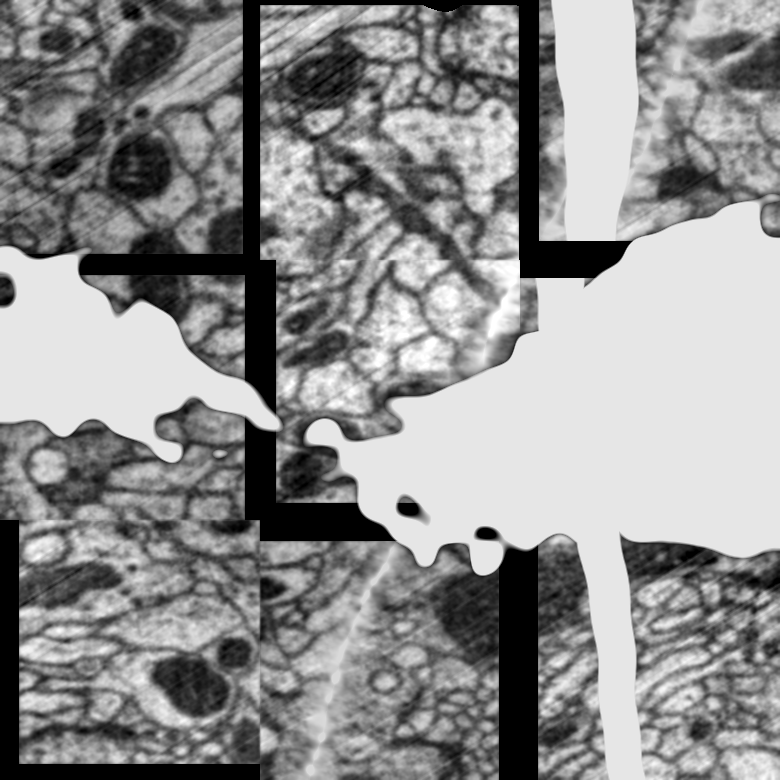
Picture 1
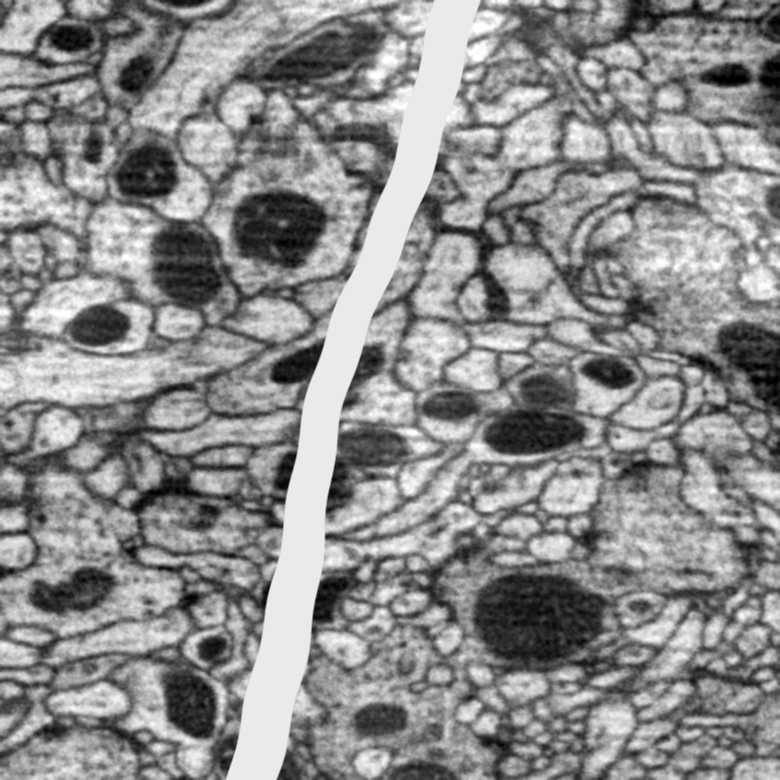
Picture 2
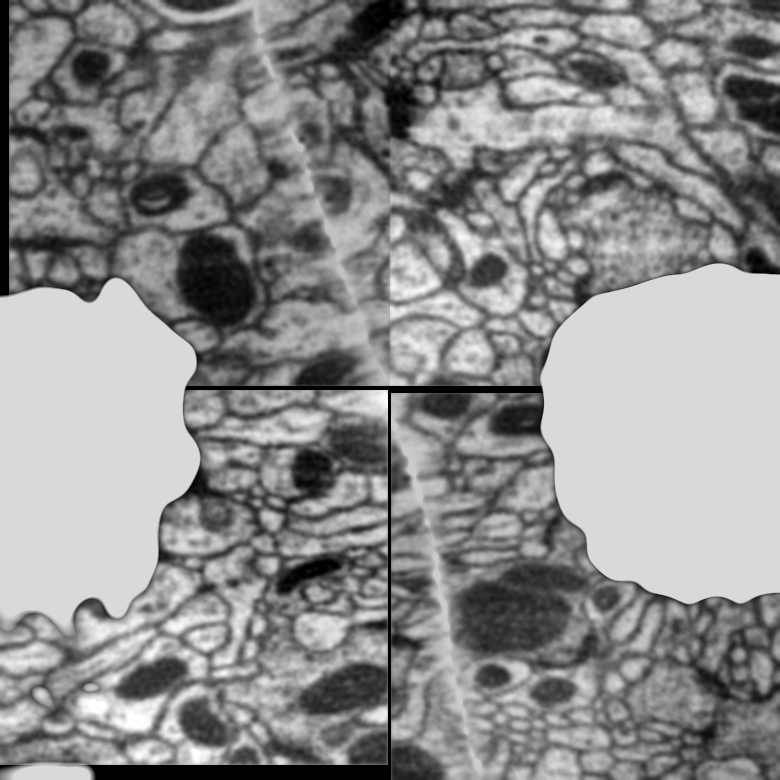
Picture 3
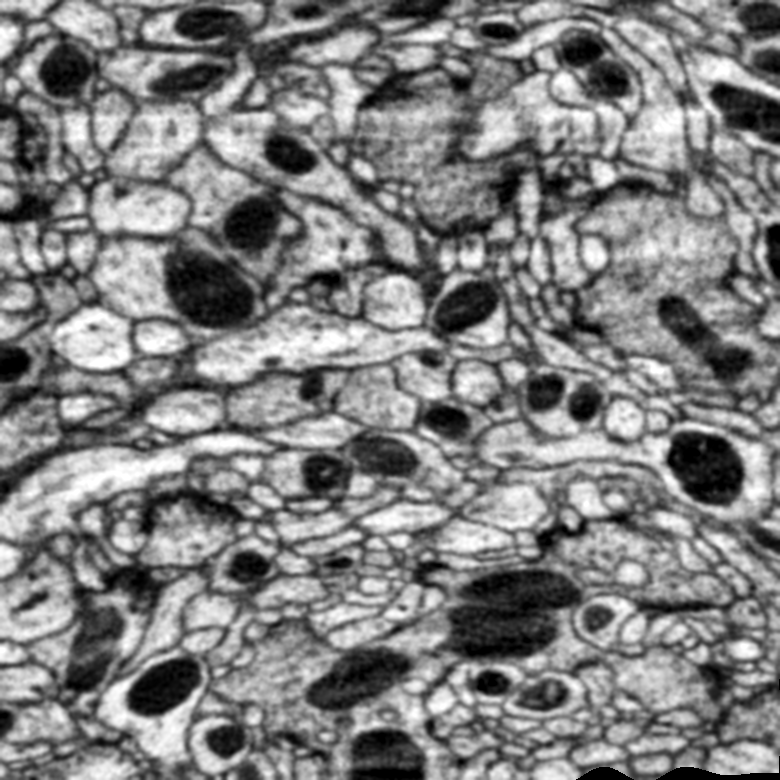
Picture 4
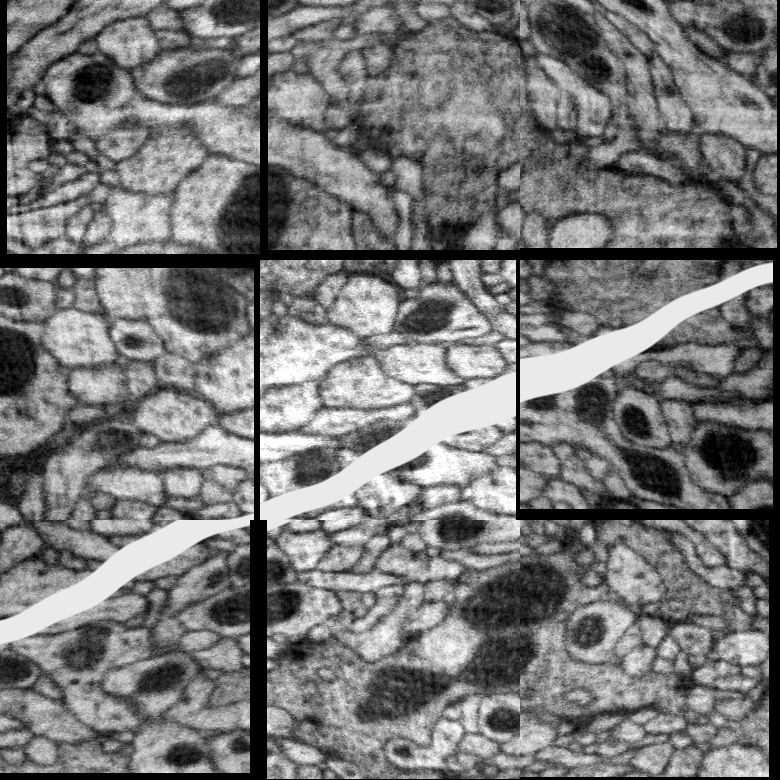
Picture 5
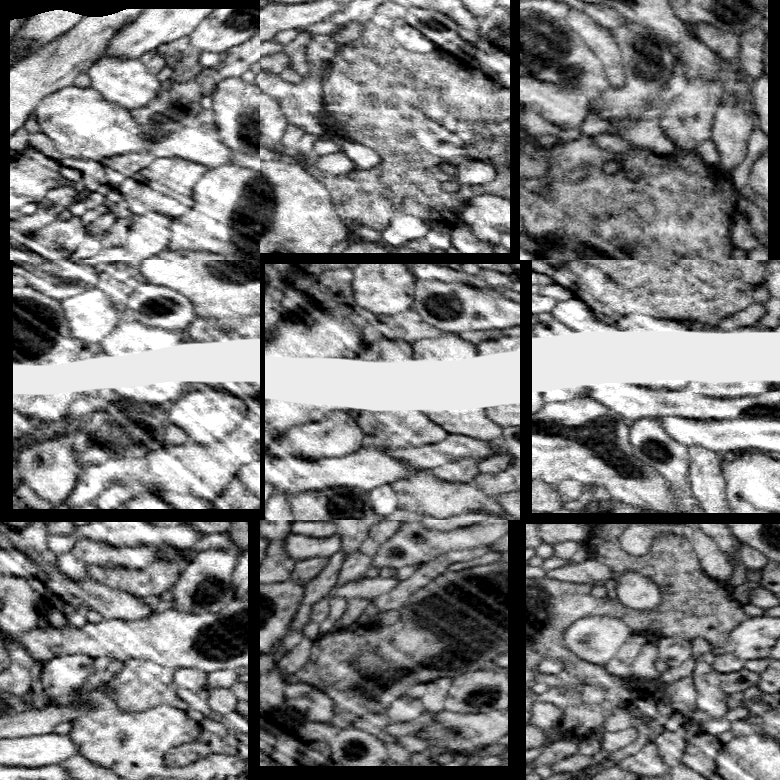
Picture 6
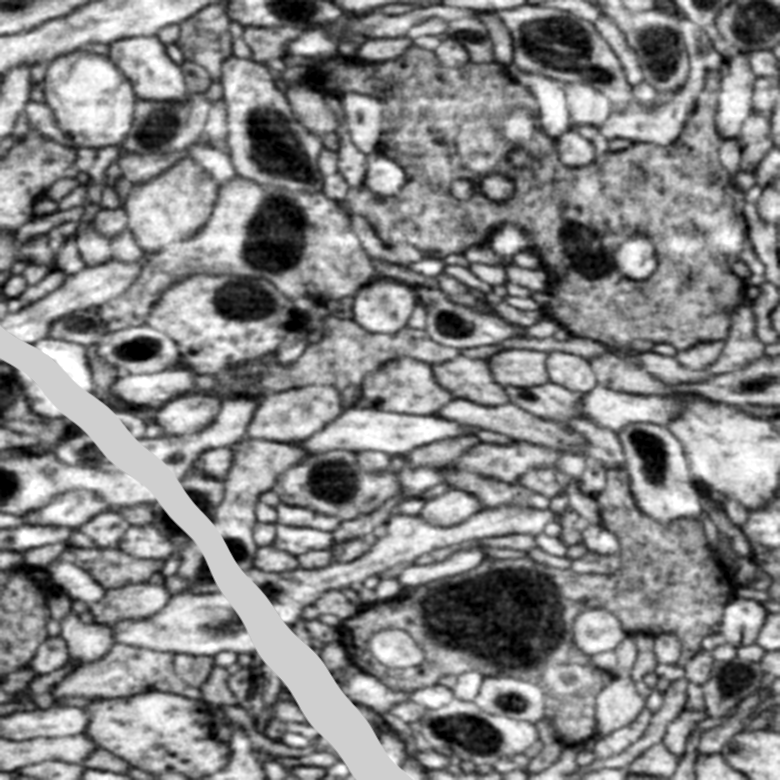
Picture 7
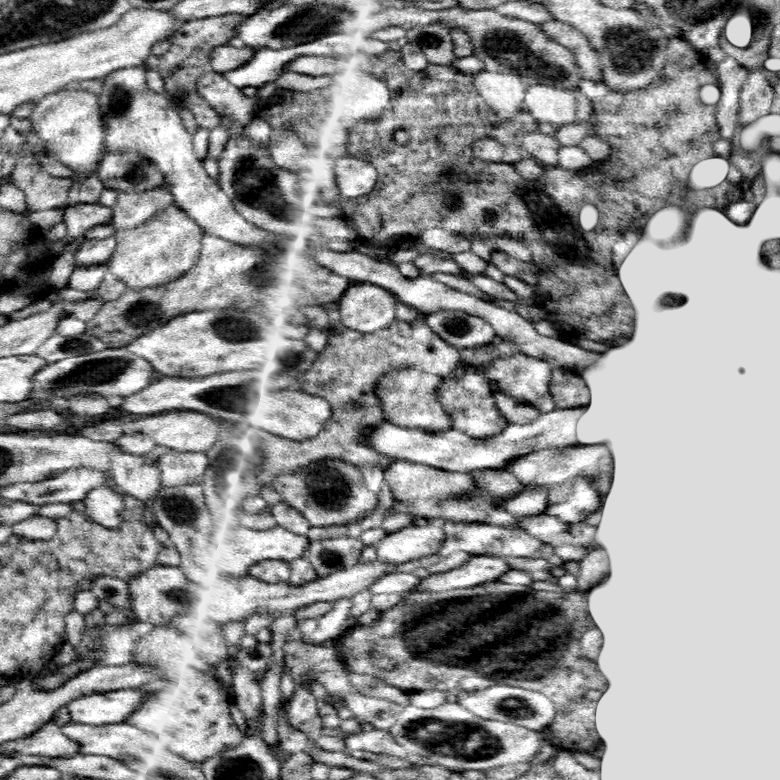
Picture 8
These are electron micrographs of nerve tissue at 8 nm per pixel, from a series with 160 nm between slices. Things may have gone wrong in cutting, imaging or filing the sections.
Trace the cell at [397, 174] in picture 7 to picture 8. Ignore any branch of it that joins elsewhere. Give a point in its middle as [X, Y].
[356, 178]

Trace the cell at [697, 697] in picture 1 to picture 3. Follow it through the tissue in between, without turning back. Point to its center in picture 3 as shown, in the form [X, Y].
[582, 738]

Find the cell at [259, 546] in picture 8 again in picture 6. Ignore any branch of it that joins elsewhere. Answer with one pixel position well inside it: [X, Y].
[300, 548]

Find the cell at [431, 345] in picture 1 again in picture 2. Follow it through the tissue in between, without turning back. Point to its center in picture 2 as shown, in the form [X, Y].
[477, 369]

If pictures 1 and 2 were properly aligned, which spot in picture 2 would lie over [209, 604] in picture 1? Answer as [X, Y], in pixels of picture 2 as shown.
[197, 604]

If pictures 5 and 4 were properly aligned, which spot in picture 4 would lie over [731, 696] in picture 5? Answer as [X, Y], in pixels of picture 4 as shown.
[743, 691]

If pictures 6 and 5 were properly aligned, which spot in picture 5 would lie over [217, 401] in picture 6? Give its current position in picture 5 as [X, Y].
[175, 404]

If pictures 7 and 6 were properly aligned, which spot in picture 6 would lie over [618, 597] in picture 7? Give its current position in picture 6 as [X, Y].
[616, 613]

